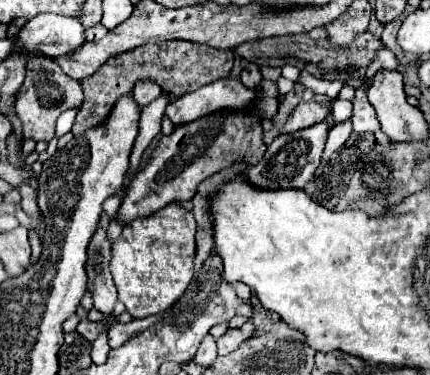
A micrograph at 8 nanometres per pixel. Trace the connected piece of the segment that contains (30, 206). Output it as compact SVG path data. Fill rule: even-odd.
M21 185L19 191L21 191L21 197L23 197L23 199L21 199L21 205L23 205L25 213L27 213L29 217L41 217L39 207L37 207L37 193L35 193L35 189L29 187L29 185Z

